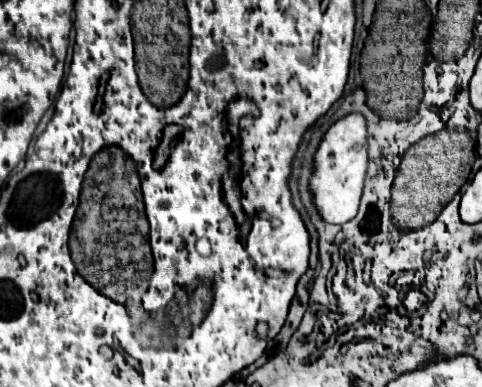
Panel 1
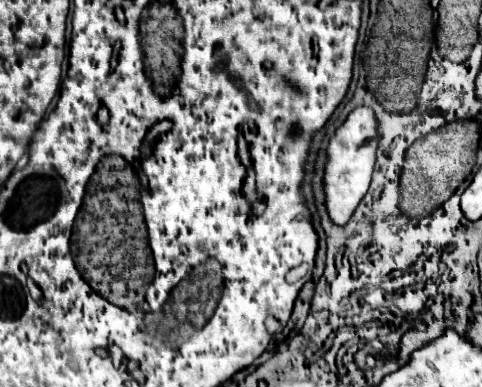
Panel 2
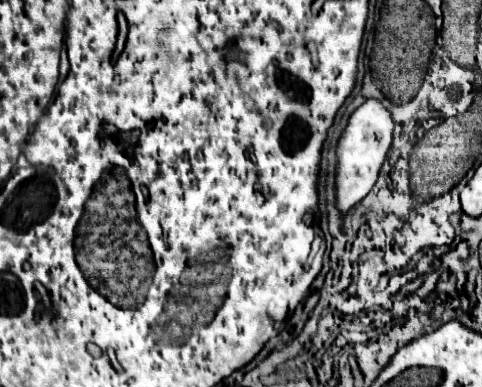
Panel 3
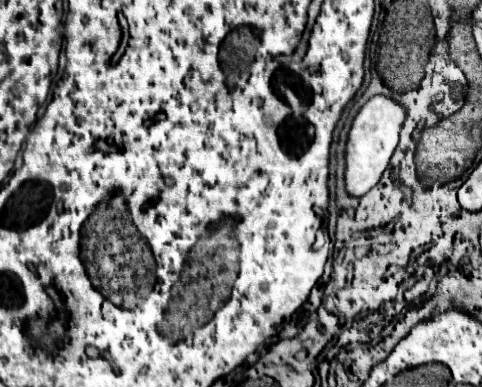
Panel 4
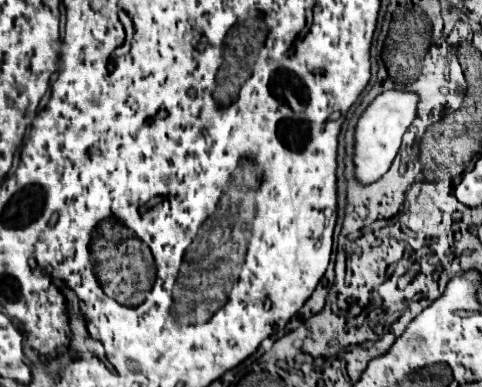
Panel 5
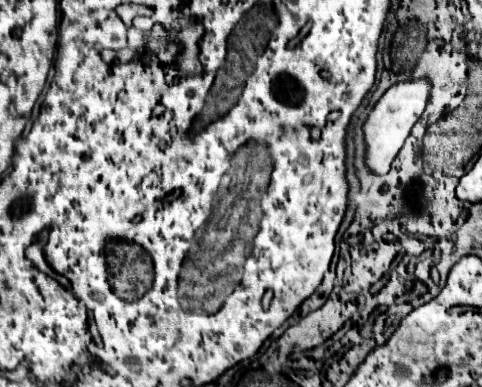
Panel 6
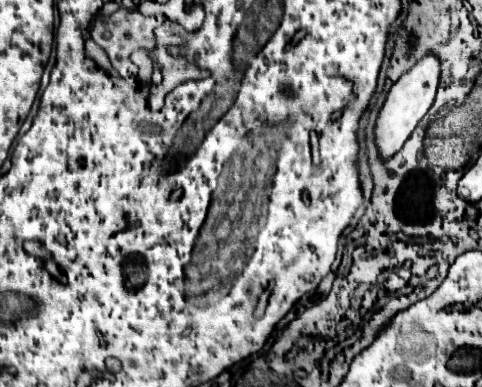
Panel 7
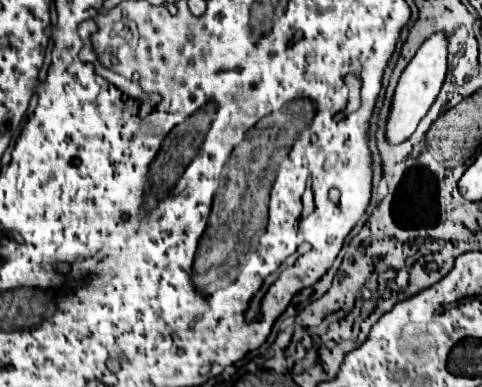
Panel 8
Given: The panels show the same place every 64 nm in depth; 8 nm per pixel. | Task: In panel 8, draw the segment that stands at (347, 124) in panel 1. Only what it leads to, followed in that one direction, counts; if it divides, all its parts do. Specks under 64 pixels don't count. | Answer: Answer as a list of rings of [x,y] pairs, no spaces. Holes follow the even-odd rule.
[[[436,32],[420,46],[420,50],[416,52],[416,56],[406,66],[406,70],[402,72],[402,76],[398,80],[394,100],[392,100],[390,118],[388,118],[388,130],[386,130],[388,140],[392,144],[400,144],[406,138],[410,138],[410,134],[416,130],[418,122],[426,116],[428,108],[436,100],[446,74],[448,74],[448,34]]]

